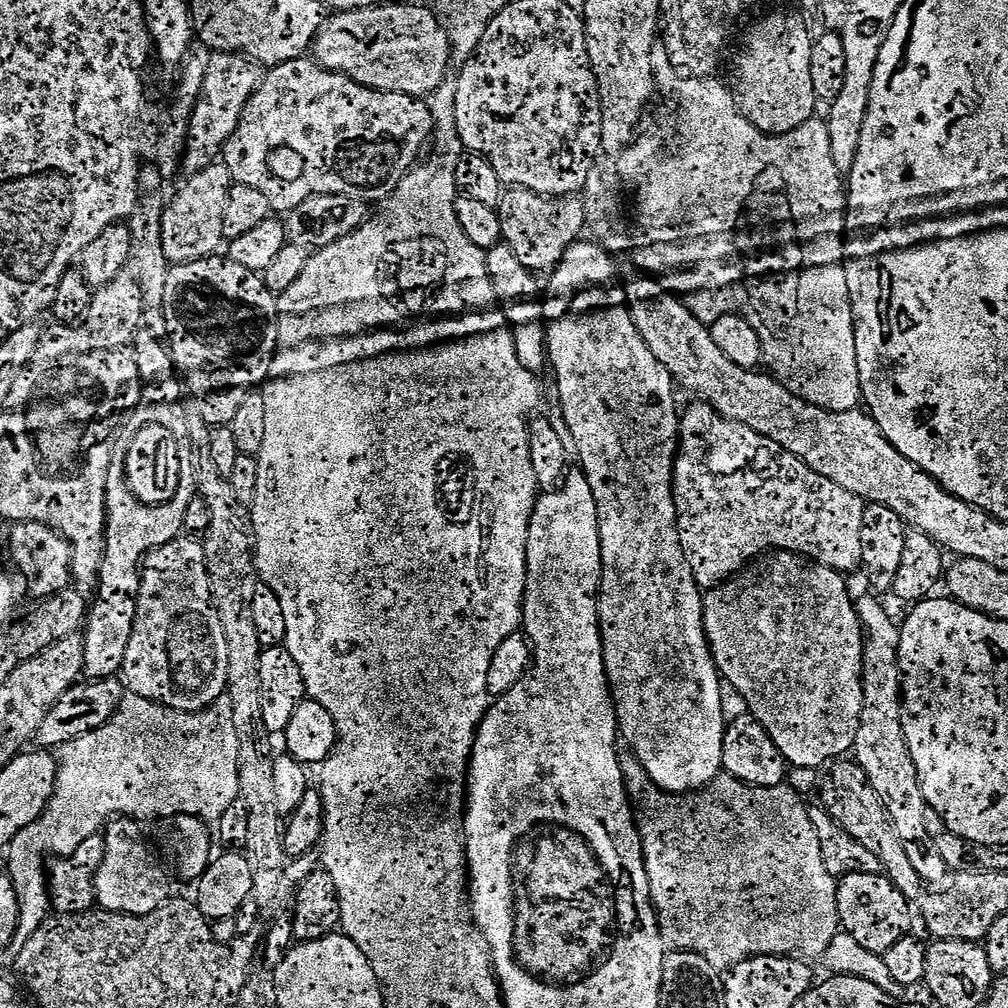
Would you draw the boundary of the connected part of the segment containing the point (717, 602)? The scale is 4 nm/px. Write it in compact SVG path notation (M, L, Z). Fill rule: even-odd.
M784 558L780 564L780 569L777 572L772 572L769 576L760 576L757 580L744 580L740 581L740 578L733 578L723 584L719 584L716 588L709 588L703 593L704 598L704 633L708 639L708 649L712 651L712 657L716 663L716 669L720 671L721 677L726 681L727 687L733 688L736 692L741 692L744 695L744 704L747 711L753 716L762 727L764 727L770 734L770 738L774 742L774 746L778 746L778 750L784 756L785 761L789 765L792 764L796 768L820 768L823 764L826 766L831 765L837 758L844 758L849 755L856 747L856 735L858 734L858 726L860 725L860 715L862 714L862 698L864 697L864 630L860 627L860 619L856 613L856 605L854 603L854 596L848 593L848 584L843 575L839 572L835 572L833 568L827 568L821 564L817 564L811 560L805 560L803 558Z

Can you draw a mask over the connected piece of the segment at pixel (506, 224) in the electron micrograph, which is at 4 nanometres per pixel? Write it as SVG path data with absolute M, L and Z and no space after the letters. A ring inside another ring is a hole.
M509 187L500 197L500 225L502 226L502 240L514 250L518 262L526 266L533 274L551 274L562 262L566 250L571 244L581 239L580 231L583 233L586 228L584 219L584 200L579 195L570 196L539 196L537 192L531 192L529 188Z

